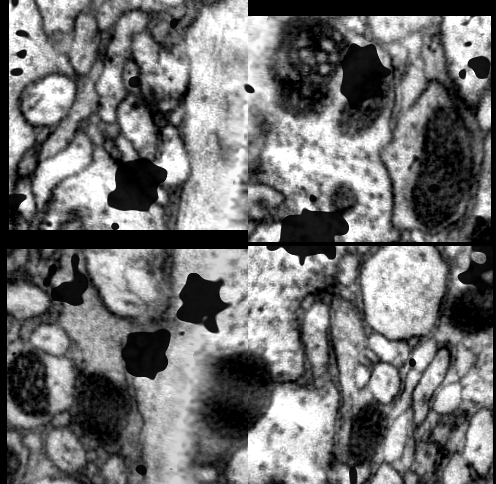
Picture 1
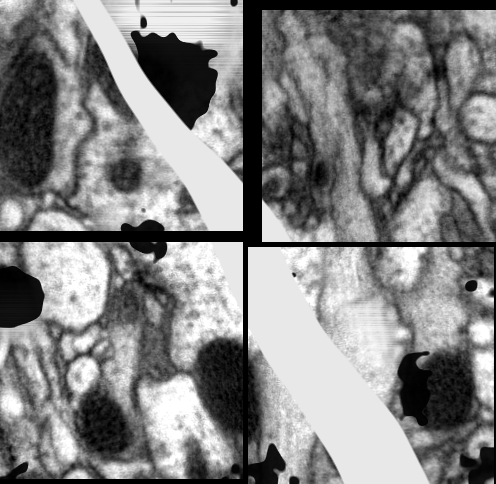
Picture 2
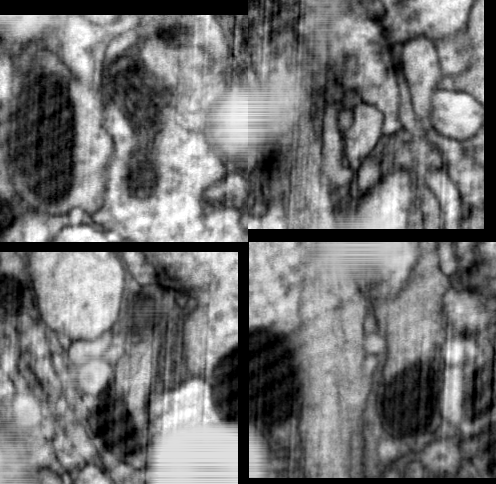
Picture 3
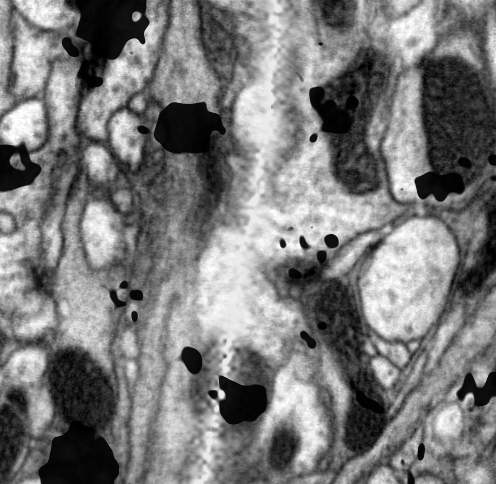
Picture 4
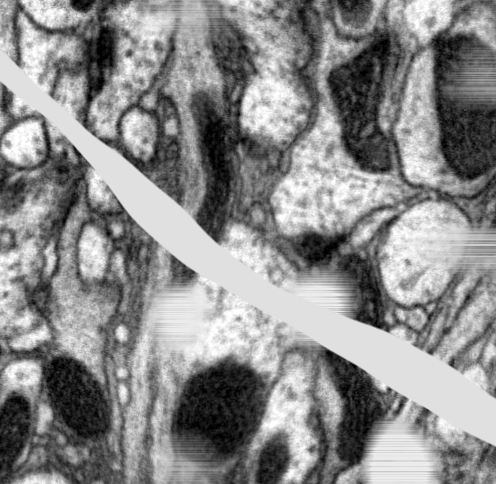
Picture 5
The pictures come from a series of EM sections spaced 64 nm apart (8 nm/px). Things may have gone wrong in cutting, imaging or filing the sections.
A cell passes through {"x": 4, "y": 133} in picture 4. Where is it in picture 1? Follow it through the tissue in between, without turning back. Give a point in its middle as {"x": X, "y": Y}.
{"x": 45, "y": 102}

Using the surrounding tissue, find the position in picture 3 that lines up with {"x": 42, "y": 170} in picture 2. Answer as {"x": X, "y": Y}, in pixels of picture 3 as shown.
{"x": 68, "y": 188}

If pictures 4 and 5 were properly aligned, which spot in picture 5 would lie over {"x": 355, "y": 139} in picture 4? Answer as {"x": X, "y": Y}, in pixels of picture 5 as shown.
{"x": 367, "y": 118}

